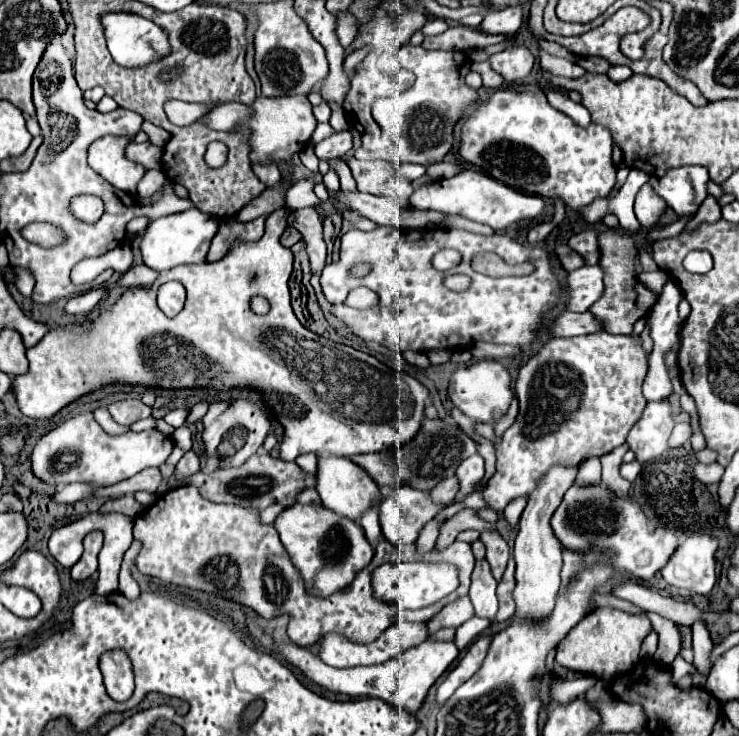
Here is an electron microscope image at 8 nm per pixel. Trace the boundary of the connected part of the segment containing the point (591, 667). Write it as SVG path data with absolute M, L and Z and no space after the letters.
M596 608L584 616L558 644L556 662L568 670L596 674L602 680L628 672L638 662L642 640L652 632L652 624L646 616L632 616L618 608Z

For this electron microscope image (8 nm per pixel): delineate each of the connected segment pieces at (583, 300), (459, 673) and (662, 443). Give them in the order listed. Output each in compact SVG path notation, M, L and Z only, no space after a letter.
M582 266L568 274L568 310L588 312L590 306L602 298L604 272L602 266Z
M480 636L472 646L470 646L470 650L466 652L466 656L458 662L458 666L446 676L446 680L438 686L438 690L436 690L436 704L438 706L442 706L452 694L454 694L454 690L460 686L460 684L464 684L468 678L472 678L478 670L480 670L480 666L482 666L482 662L484 662L484 658L486 658L486 652L488 652L488 648L490 648L490 640L492 640L492 636Z
M668 400L648 402L642 418L628 432L626 444L638 462L660 458L668 450L668 438L674 430L674 410Z

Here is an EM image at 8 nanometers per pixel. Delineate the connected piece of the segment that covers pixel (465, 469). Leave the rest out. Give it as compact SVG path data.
M474 454L470 458L466 458L458 470L456 470L458 478L460 478L460 492L456 496L458 502L462 502L470 492L472 492L472 486L484 476L484 458L480 454Z

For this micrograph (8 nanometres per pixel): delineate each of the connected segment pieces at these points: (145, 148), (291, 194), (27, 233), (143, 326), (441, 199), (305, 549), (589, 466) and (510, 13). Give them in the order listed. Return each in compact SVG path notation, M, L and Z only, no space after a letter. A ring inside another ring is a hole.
M132 142L126 148L126 158L132 160L132 162L142 164L146 170L150 170L150 168L162 168L162 152L164 152L164 148L154 146L150 142L144 142L144 144Z
M300 180L298 184L294 184L288 192L286 192L286 206L290 210L302 208L302 206L319 206L320 201L316 198L316 194L312 192L314 184L310 180Z
M49 223L28 224L21 233L26 240L44 248L55 247L66 240L66 235L62 230Z
M278 208L266 218L266 232L258 242L236 240L230 252L218 262L192 266L188 264L160 272L150 290L126 290L120 300L110 310L104 310L96 320L80 326L50 330L36 346L28 348L26 352L30 360L30 372L14 378L12 390L22 414L36 420L50 420L60 408L64 408L78 396L116 382L156 388L254 388L264 396L264 402L272 408L286 430L284 440L280 443L281 460L290 462L308 452L328 452L336 456L370 454L382 452L394 444L408 444L408 440L414 440L422 426L428 388L414 378L408 378L408 384L404 384L396 372L388 374L386 364L378 362L374 356L354 350L352 346L336 344L328 338L322 338L306 330L294 316L288 292L288 278L292 274L292 252L290 248L284 248L280 244L280 236L286 228L286 218L288 210ZM168 280L178 280L186 288L186 304L174 318L164 316L164 312L156 306L156 292ZM254 294L268 298L270 312L266 316L256 316L254 312L250 312L250 296Z
M472 168L460 172L452 178L442 178L442 180L436 180L434 184L414 190L414 194L410 196L410 206L418 208L418 210L438 210L444 214L460 214L468 220L488 224L496 232L508 228L524 218L534 220L534 218L542 216L544 208L546 208L542 198L530 196L530 194L520 194L520 192L484 176L483 172Z
M294 504L278 514L272 526L278 530L294 566L300 570L306 590L314 596L330 596L342 590L374 556L374 548L366 542L362 528L352 520L326 510L322 504Z
M590 458L590 460L584 460L580 464L580 472L578 472L578 478L576 482L584 482L586 484L592 484L592 482L600 482L600 460L598 458Z
M512 6L512 8L488 12L484 16L480 28L486 34L514 34L522 26L522 16L524 16L522 6Z

